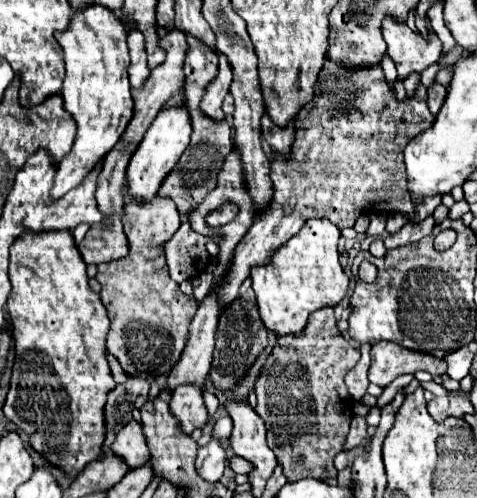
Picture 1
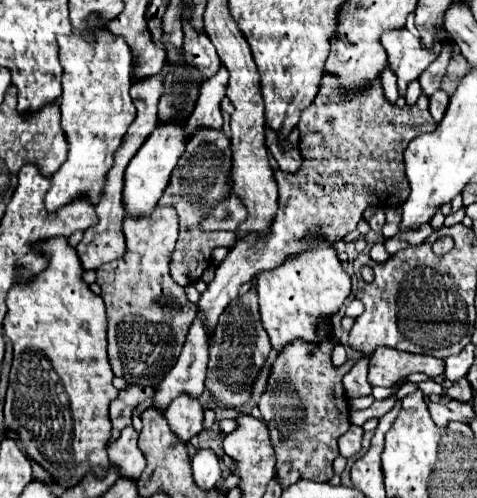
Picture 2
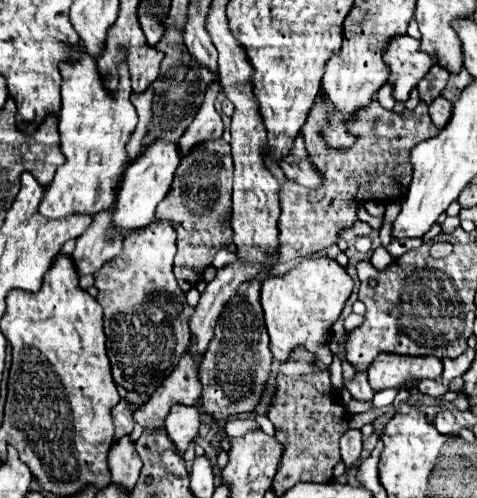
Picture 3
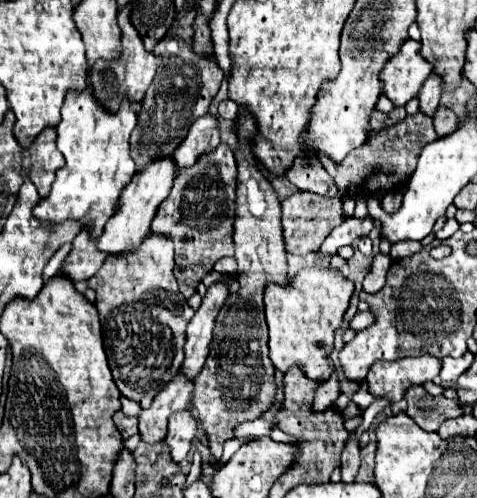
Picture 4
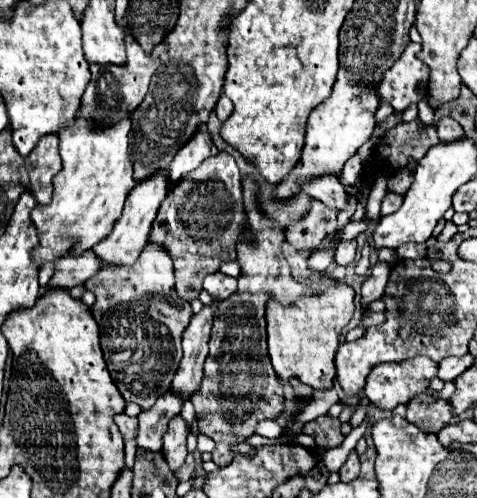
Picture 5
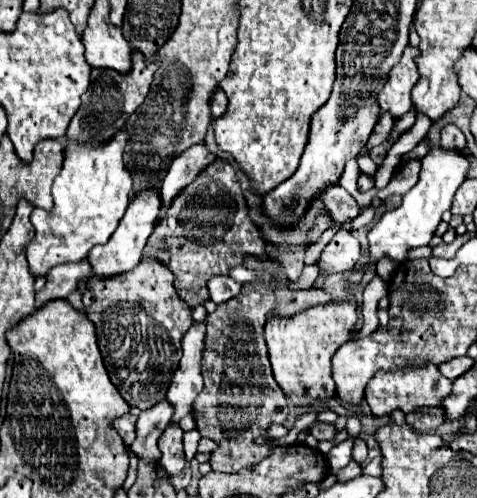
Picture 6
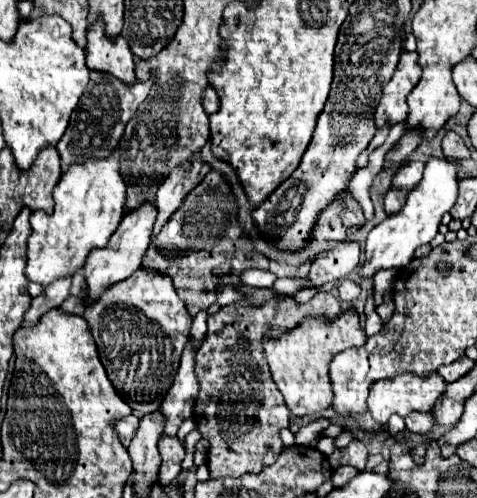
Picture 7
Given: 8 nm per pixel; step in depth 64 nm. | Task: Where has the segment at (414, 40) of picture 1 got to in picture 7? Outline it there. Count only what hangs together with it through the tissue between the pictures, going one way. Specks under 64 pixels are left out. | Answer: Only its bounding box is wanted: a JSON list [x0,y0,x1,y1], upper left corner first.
[374,52,422,128]

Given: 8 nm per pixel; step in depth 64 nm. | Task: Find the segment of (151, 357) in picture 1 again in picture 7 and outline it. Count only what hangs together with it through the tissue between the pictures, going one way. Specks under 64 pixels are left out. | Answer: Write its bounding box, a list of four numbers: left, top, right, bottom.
[84,268,192,414]

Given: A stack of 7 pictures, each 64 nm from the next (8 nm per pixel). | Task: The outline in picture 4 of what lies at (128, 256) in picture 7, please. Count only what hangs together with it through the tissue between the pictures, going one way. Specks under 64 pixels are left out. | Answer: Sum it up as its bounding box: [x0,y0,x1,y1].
[96,158,176,256]

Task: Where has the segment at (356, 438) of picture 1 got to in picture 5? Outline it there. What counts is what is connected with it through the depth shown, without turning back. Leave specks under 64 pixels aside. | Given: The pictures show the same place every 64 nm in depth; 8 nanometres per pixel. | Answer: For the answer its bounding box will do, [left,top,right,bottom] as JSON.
[340,452,360,482]

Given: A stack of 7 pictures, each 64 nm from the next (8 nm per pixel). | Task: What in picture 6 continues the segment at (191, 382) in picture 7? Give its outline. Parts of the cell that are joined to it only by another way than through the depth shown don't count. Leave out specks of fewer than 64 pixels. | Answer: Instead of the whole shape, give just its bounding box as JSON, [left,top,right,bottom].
[166,324,206,424]

